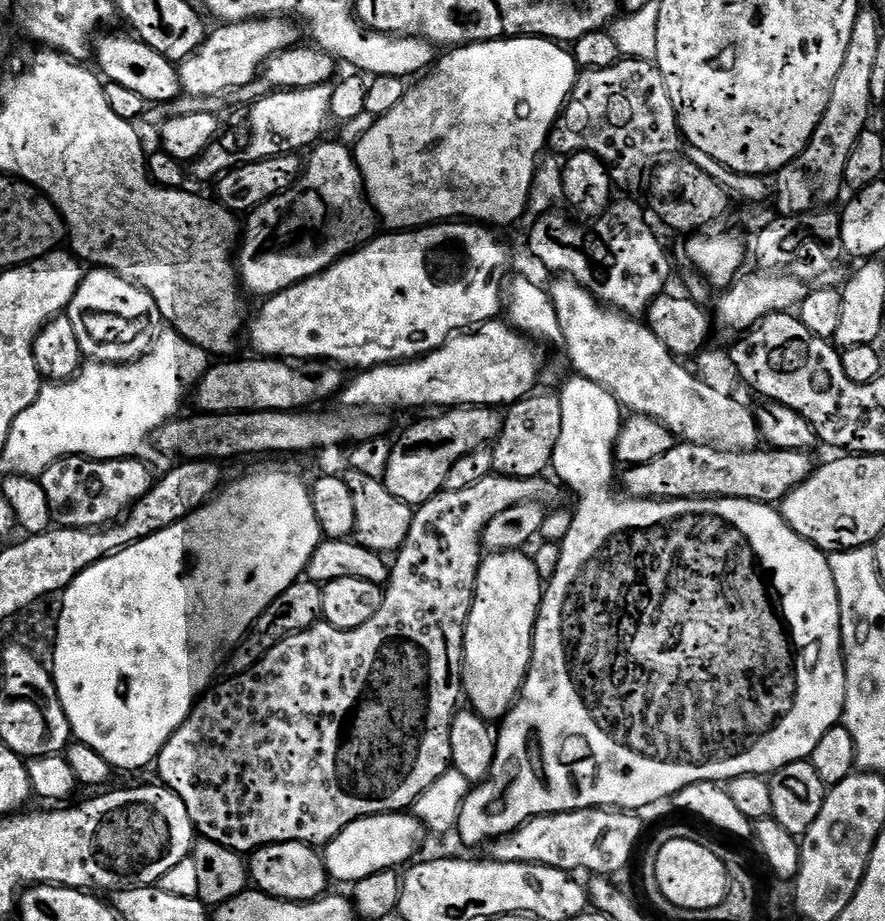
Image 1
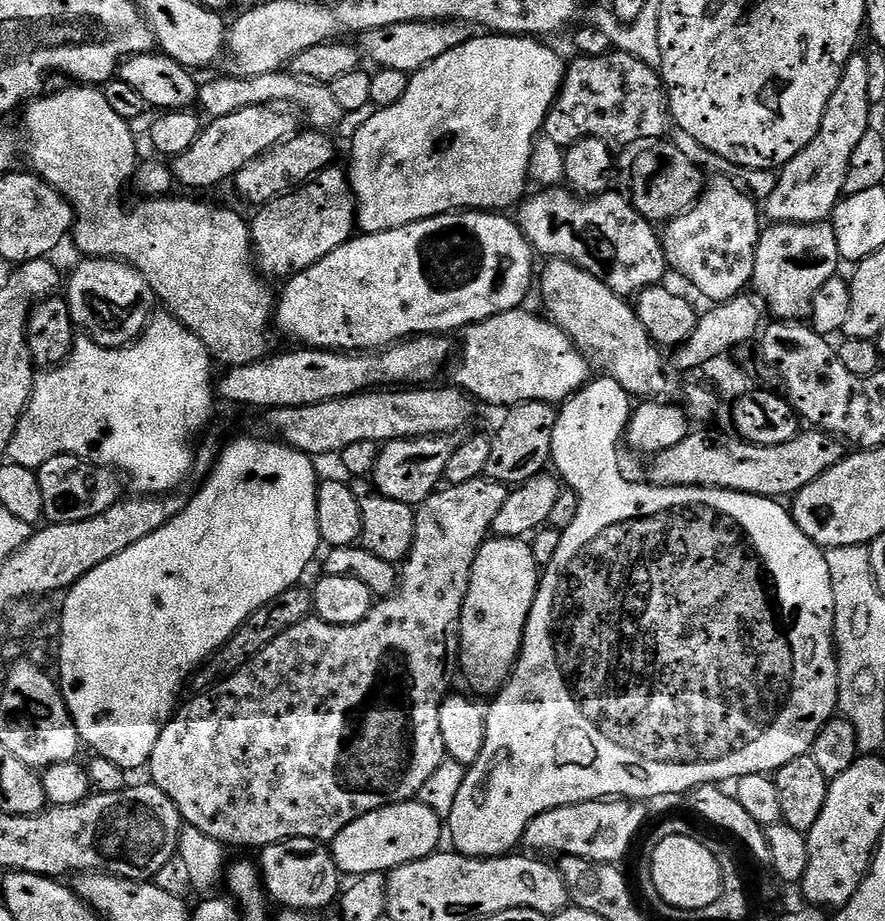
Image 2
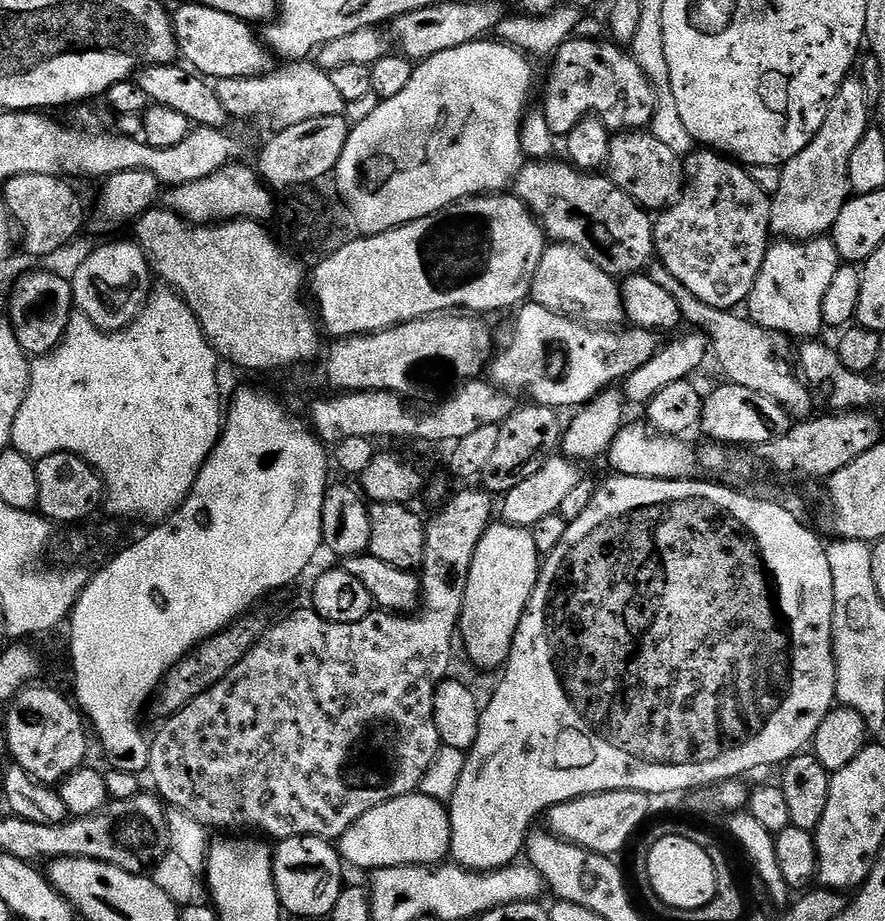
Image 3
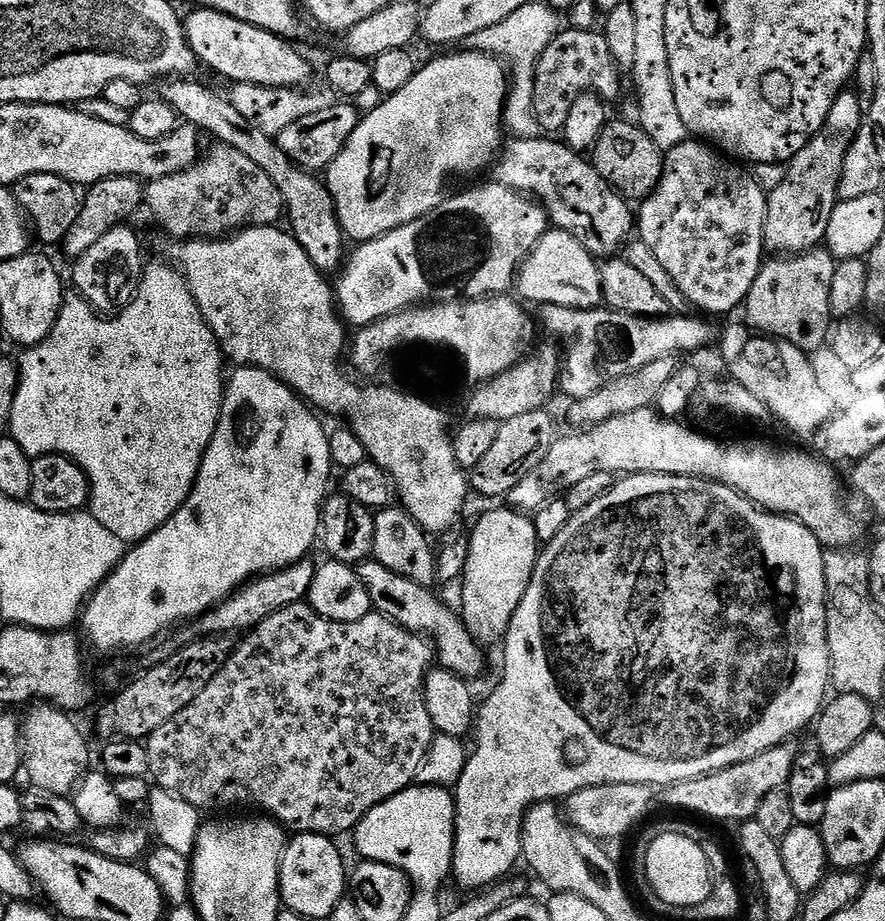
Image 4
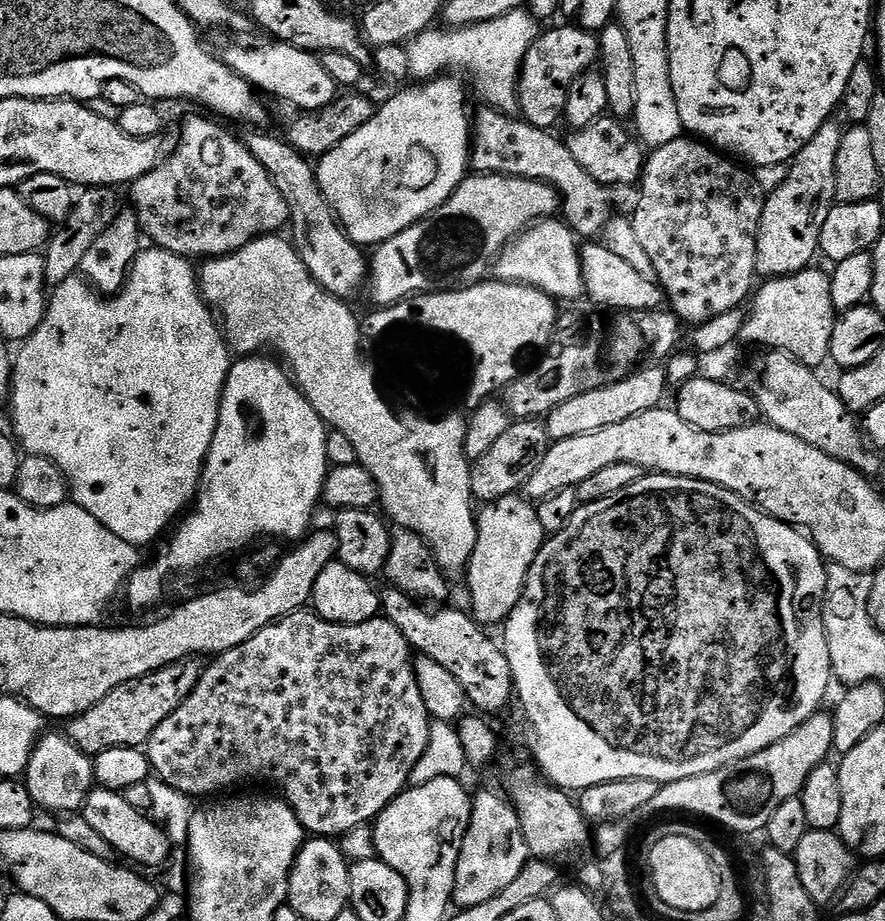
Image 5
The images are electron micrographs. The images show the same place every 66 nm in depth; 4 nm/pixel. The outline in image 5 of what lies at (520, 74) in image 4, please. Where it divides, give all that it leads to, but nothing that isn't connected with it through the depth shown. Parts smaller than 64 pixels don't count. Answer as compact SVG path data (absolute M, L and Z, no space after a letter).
M524 8L502 14L502 18L469 24L466 28L445 30L436 26L408 41L408 71L413 77L436 78L449 70L456 70L452 68L465 68L472 75L472 84L485 105L495 108L497 112L512 114L520 107L520 99L516 97L520 67L526 58L526 50L530 50L537 35L538 21Z

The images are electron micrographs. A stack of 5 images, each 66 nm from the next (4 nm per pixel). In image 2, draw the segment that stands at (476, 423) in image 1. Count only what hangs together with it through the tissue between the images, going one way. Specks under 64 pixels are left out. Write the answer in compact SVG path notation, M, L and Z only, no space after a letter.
M423 436L413 440L389 440L383 445L370 477L371 487L394 502L419 506L427 496L441 487L446 462L450 462L457 447L452 436Z

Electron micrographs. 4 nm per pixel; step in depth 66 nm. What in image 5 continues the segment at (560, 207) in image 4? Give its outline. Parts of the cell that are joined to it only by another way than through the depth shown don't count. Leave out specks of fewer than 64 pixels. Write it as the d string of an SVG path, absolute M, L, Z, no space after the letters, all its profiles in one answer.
M491 106L481 107L481 112L474 116L474 135L470 140L470 168L473 173L499 172L502 176L523 176L529 180L545 180L560 193L562 216L569 228L580 238L596 238L608 226L614 215L612 200L608 197L609 189L600 184L582 166L578 164L574 154L570 154L567 143L560 140L549 129L529 124L527 120L516 114L497 112Z

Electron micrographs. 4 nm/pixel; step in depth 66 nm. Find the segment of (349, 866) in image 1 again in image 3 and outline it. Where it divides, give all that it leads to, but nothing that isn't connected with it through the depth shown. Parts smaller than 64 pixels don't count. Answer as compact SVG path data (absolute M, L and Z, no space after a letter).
M419 790L382 802L382 806L374 806L374 810L362 814L358 822L346 829L338 841L338 851L345 865L352 867L353 864L365 870L439 865L452 851L448 809L441 801Z

